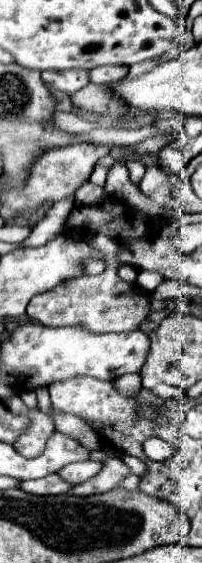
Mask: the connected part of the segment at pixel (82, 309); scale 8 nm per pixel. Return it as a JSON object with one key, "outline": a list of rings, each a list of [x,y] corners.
{"outline":[[[97,235],[95,249],[103,253],[107,269],[95,277],[73,277],[61,281],[55,289],[35,295],[27,305],[27,315],[47,327],[83,327],[89,333],[103,334],[111,331],[133,331],[149,315],[149,295],[137,285],[127,285],[119,279],[119,243]]]}

